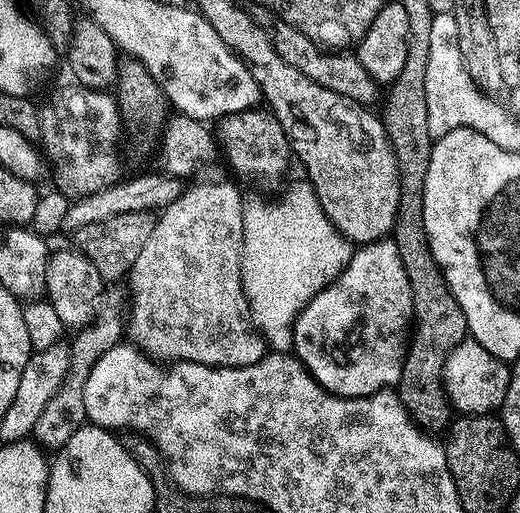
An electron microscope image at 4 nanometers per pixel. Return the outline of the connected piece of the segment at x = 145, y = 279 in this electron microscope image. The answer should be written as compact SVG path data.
M216 182L213 186L189 185L181 197L168 207L159 211L153 221L152 231L142 247L138 260L134 260L132 270L126 275L126 283L132 289L132 307L126 310L126 334L131 345L148 355L160 364L175 364L178 362L197 362L203 366L249 366L254 364L266 353L266 343L256 325L252 322L252 313L246 300L246 292L240 275L240 257L244 243L244 204L245 195L240 195L236 186L228 182Z

